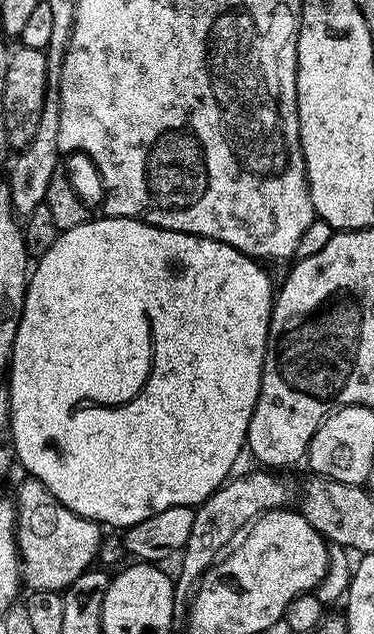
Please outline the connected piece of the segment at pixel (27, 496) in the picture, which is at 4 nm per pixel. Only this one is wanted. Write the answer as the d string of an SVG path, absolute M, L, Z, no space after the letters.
M26 476L25 482L17 489L16 536L20 557L21 576L30 590L55 589L63 591L79 575L83 575L94 564L101 549L102 526L71 511L43 483Z

